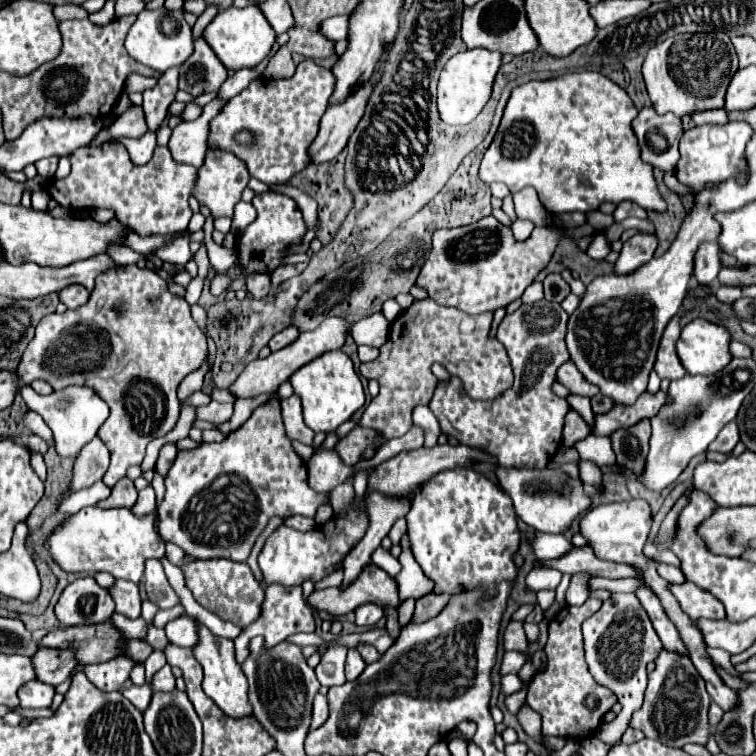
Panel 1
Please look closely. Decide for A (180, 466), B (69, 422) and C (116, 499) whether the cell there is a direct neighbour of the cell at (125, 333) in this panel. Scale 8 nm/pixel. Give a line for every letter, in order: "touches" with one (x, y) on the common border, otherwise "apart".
A: apart
B: touches (98, 395)
C: touches (118, 481)

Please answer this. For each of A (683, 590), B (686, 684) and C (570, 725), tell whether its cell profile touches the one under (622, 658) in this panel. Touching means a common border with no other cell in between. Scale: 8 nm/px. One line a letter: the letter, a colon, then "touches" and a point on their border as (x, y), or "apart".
A: apart
B: touches (642, 700)
C: touches (585, 657)

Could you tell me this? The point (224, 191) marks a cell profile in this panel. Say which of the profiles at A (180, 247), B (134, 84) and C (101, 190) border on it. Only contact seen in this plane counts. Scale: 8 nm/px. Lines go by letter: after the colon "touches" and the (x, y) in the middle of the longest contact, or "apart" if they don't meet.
A: apart
B: apart
C: touches (195, 181)

